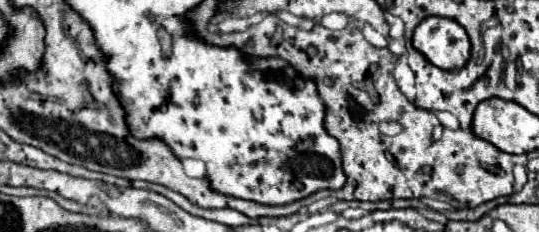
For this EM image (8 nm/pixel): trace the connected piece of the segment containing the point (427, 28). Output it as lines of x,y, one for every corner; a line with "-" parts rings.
447,17
423,19
413,33
413,47
439,69
461,69
471,55
465,29

